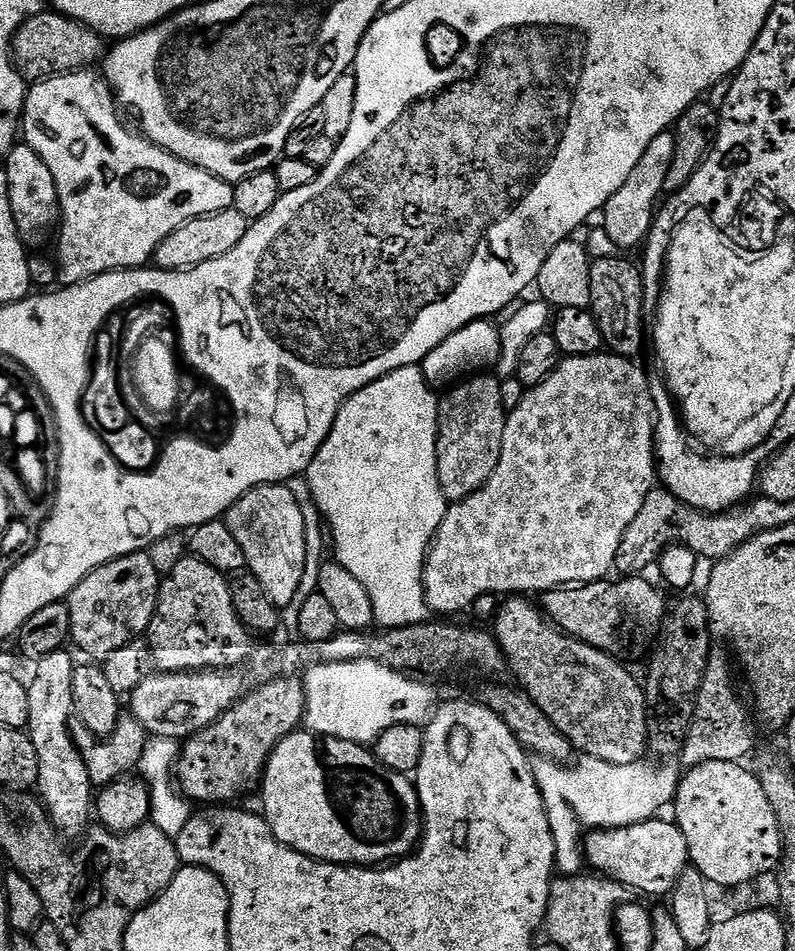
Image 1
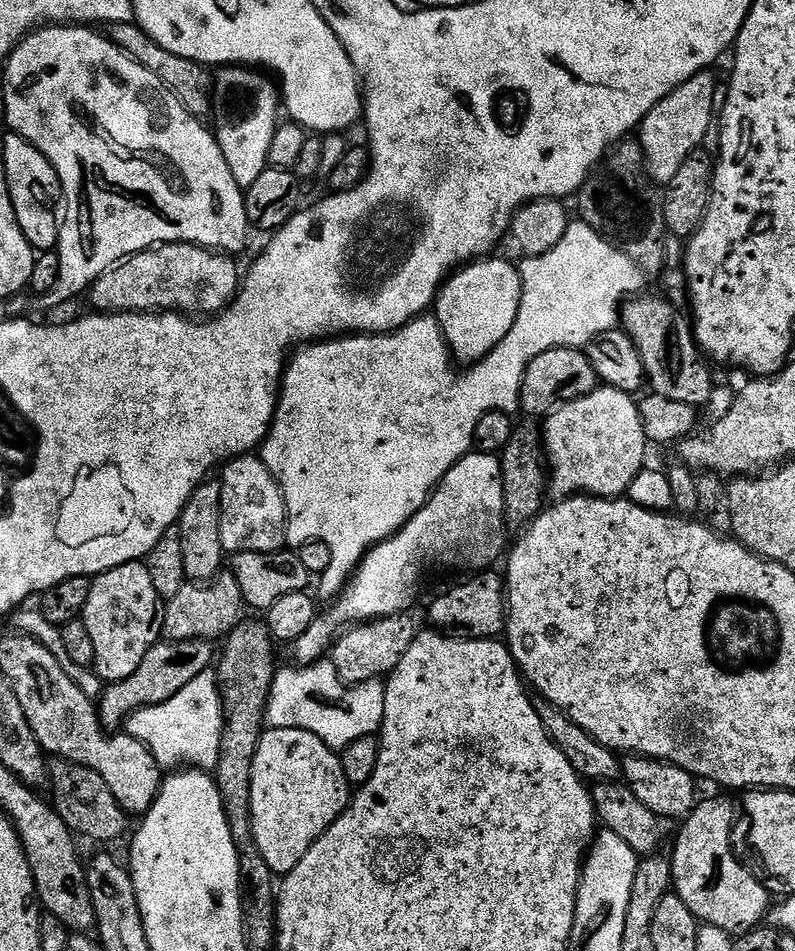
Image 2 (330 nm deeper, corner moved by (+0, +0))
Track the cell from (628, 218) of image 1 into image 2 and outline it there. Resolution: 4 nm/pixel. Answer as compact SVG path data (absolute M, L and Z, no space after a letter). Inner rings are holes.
M711 71L699 72L690 78L690 82L682 82L682 86L662 98L662 102L658 102L658 106L654 106L640 124L638 139L644 151L644 166L653 184L666 186L670 178L678 174L682 162L701 147L714 118L714 90L718 80L712 75Z

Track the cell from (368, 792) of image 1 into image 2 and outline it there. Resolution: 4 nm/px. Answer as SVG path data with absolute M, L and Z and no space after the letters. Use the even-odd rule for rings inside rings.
M268 728L260 735L258 750L254 754L254 766L250 778L250 810L252 811L252 837L270 870L277 877L288 875L302 858L306 850L337 818L350 803L350 785L346 774L342 774L339 755L314 734L297 728Z

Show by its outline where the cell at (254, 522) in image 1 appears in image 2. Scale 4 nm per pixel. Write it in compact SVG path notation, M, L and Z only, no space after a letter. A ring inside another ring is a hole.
M259 455L237 456L235 460L228 461L218 479L222 486L220 529L225 553L281 551L288 538L286 502L274 474L266 470Z

